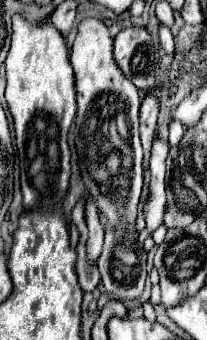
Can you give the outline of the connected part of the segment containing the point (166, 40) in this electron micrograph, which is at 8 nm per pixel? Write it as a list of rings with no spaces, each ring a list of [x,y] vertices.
[[[159,23],[159,41],[161,41],[161,47],[165,49],[165,53],[173,55],[173,33],[163,23]]]

